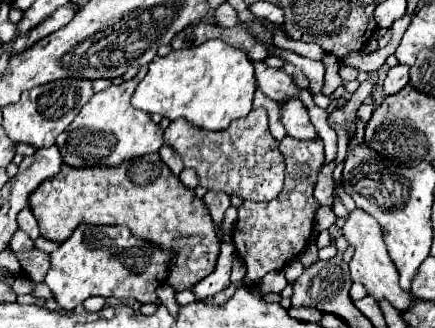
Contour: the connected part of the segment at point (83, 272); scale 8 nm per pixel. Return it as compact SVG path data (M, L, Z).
M80 224L74 234L60 244L56 252L50 254L50 268L46 272L44 282L52 290L54 300L64 310L74 310L82 306L82 302L90 296L114 296L114 298L136 298L138 302L156 302L156 288L166 282L168 276L168 260L170 254L158 248L152 242L138 240L130 234L126 226L90 226Z

